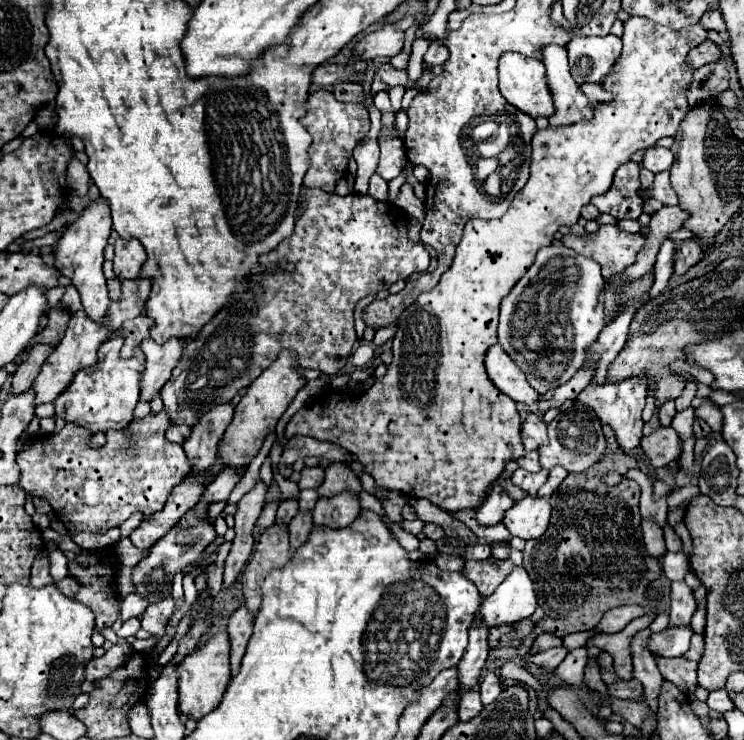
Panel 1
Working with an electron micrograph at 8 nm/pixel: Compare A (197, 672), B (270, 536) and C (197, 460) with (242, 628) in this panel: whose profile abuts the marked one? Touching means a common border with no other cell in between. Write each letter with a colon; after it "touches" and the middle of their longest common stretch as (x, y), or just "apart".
A: touches (229, 653)
B: touches (248, 610)
C: apart

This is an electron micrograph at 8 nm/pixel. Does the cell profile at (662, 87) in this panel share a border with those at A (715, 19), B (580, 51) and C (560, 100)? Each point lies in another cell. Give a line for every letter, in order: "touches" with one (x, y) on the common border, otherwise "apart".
A: touches (703, 26)
B: touches (616, 60)
C: touches (578, 121)

